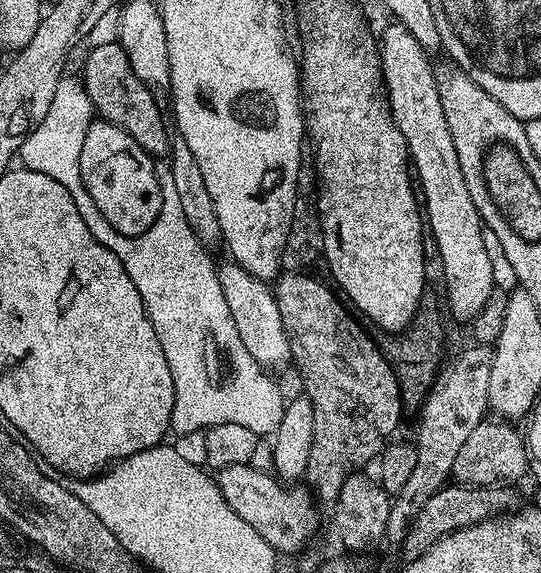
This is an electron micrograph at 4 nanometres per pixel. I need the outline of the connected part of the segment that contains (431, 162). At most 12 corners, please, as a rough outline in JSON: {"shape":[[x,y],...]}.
{"shape":[[398,23],[379,58],[445,305],[470,323],[496,292],[428,50]]}

